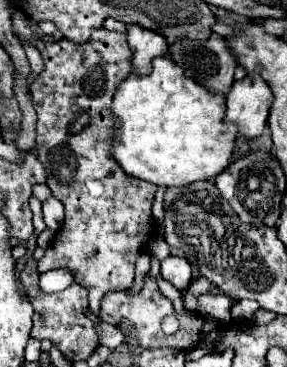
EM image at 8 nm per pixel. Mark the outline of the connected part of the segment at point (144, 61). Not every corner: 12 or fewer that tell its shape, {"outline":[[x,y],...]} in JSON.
{"outline":[[138,24],[126,26],[134,70],[150,72],[168,50],[166,38]]}

